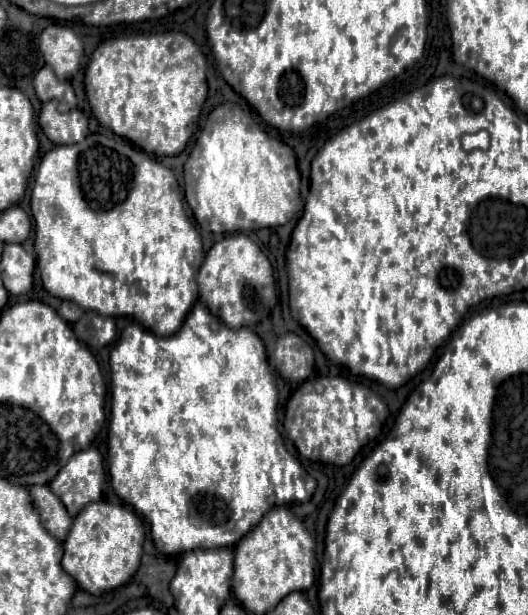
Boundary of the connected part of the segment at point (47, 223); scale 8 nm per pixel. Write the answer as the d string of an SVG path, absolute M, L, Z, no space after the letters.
M94 133L94 135L88 135L82 143L54 147L52 151L48 151L42 157L42 161L38 165L38 171L36 171L36 177L34 177L32 201L30 203L32 203L34 221L36 221L34 247L36 255L38 255L38 269L40 269L40 277L42 277L44 289L50 295L60 297L60 299L66 299L66 301L74 301L82 309L96 311L96 313L106 315L106 317L128 315L138 325L142 325L144 329L156 333L156 335L162 335L162 337L174 335L182 327L184 317L188 315L188 311L194 305L196 295L198 295L196 273L198 273L198 267L204 261L204 253L202 253L200 233L196 231L196 227L186 217L184 203L182 203L182 193L180 193L180 185L178 185L174 173L168 167L164 167L162 163L154 161L144 151L134 149L132 143L126 141L126 139L116 139L116 137L106 137L106 135Z

